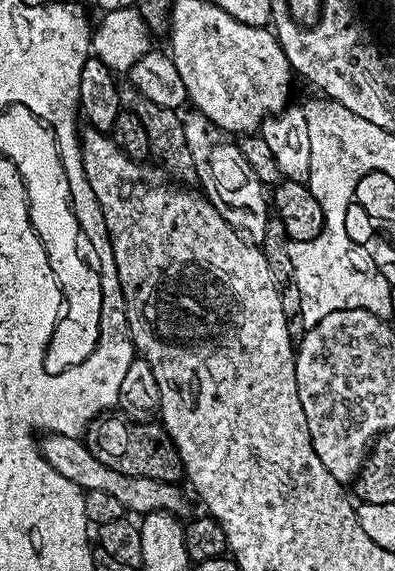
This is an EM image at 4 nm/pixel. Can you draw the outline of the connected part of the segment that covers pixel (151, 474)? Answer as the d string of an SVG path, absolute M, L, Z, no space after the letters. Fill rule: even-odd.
M118 414L97 416L86 427L84 443L96 462L104 462L104 466L112 466L112 470L136 478L156 478L169 484L183 479L182 459L161 423L131 422L121 415L114 415Z

